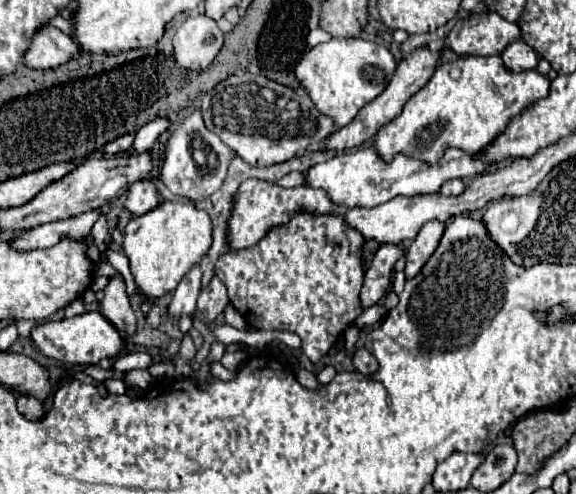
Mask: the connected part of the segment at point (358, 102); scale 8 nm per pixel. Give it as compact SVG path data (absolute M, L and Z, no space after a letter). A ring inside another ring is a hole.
M349 37L331 39L309 49L299 61L295 75L301 85L309 91L309 97L315 101L315 107L321 113L333 117L339 127L345 127L355 119L361 107L373 101L389 85L395 67L395 57L387 47L373 41Z

